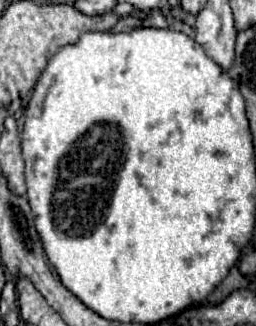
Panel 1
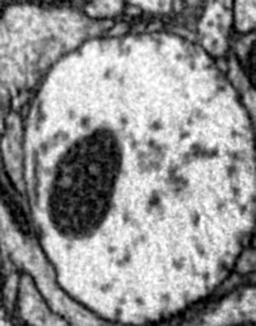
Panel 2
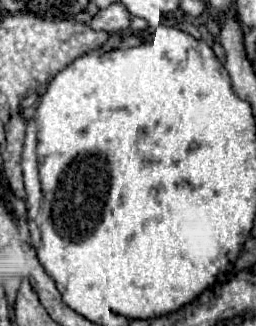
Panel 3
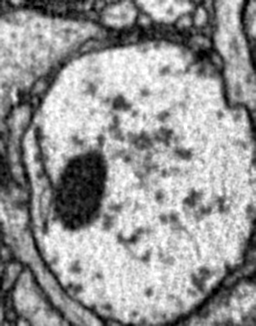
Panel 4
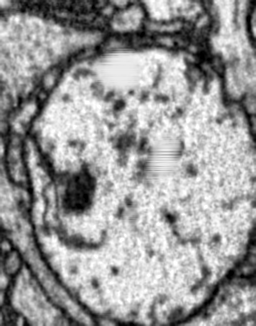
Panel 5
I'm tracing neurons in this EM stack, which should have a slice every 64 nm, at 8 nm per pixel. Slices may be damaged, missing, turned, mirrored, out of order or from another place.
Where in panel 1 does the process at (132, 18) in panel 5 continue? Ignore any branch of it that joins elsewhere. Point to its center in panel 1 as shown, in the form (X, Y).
(92, 3)

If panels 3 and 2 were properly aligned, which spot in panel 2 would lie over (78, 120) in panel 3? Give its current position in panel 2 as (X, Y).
(79, 111)

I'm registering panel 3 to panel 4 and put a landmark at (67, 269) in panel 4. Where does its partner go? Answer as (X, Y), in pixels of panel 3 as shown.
(66, 278)

